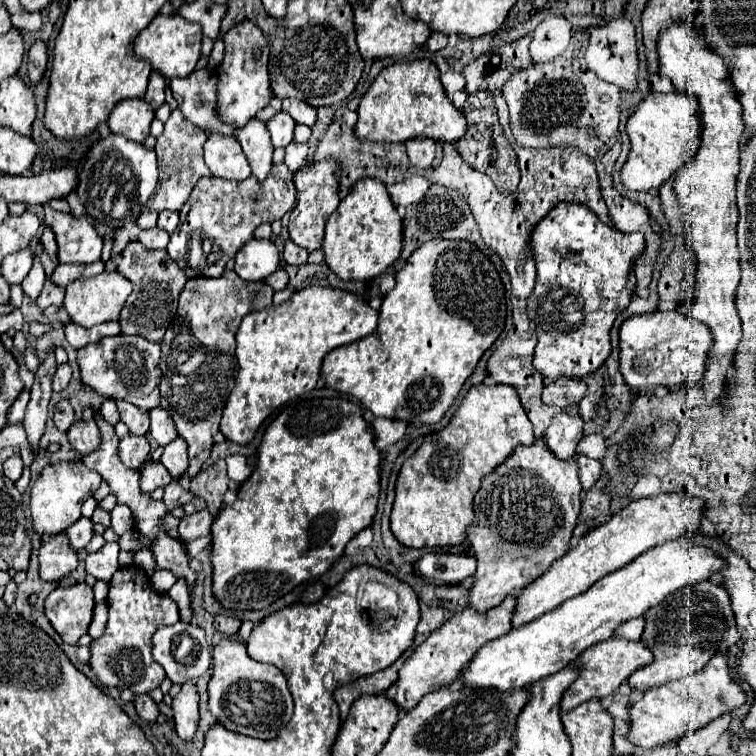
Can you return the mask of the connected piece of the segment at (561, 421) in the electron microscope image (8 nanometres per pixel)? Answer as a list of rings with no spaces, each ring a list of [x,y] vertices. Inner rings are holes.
[[[557,413],[551,421],[551,425],[545,431],[545,443],[549,449],[553,449],[555,457],[561,459],[573,459],[575,447],[579,439],[583,437],[583,421],[579,415],[569,415],[569,413]]]

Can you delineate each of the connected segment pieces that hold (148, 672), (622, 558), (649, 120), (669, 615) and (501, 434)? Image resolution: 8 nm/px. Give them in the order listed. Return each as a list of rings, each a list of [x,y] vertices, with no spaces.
[[[121,567],[109,581],[109,619],[105,633],[91,641],[89,667],[97,679],[107,687],[129,689],[133,693],[147,693],[161,685],[165,671],[151,655],[151,637],[163,625],[175,625],[179,621],[177,603],[167,593],[157,593],[147,573],[137,567]]]
[[[661,493],[645,499],[633,499],[627,507],[615,513],[607,523],[599,525],[595,531],[581,537],[545,577],[533,581],[517,595],[517,605],[513,611],[511,627],[523,627],[547,611],[553,611],[563,601],[585,593],[601,577],[625,567],[643,551],[661,545],[669,539],[689,535],[689,531],[699,529],[701,515],[705,511],[705,501],[691,497],[689,493]]]
[[[681,91],[665,95],[651,93],[637,105],[633,115],[629,117],[627,135],[631,141],[631,151],[621,169],[621,183],[627,189],[635,191],[657,189],[699,149],[699,137],[701,137],[699,103],[695,97]]]
[[[703,581],[701,585],[693,585],[693,589],[685,587],[681,589],[681,593],[673,593],[665,601],[661,601],[661,605],[649,609],[643,617],[647,625],[641,641],[647,649],[653,651],[655,661],[647,667],[637,669],[627,679],[629,687],[637,693],[663,685],[665,681],[671,681],[675,677],[697,673],[697,669],[705,667],[705,663],[715,653],[725,653],[731,645],[739,641],[729,595],[719,583]]]
[[[473,385],[463,397],[449,425],[433,435],[403,463],[391,511],[391,531],[405,547],[445,547],[459,545],[465,529],[473,523],[473,497],[481,479],[499,461],[505,461],[515,445],[535,441],[519,395],[509,385]]]

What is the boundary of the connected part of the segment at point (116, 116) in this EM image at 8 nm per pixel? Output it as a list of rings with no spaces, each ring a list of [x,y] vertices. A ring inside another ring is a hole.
[[[123,99],[115,105],[107,123],[113,133],[123,135],[135,143],[143,143],[149,135],[153,117],[153,109],[149,109],[149,103],[143,99]]]

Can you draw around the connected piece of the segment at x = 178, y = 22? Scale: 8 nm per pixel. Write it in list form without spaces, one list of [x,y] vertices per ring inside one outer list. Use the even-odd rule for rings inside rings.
[[[173,13],[169,17],[157,15],[137,37],[135,41],[135,55],[143,61],[149,61],[153,71],[161,73],[165,79],[173,77],[187,77],[193,73],[195,63],[201,55],[201,27],[197,23],[189,23],[181,15]]]

